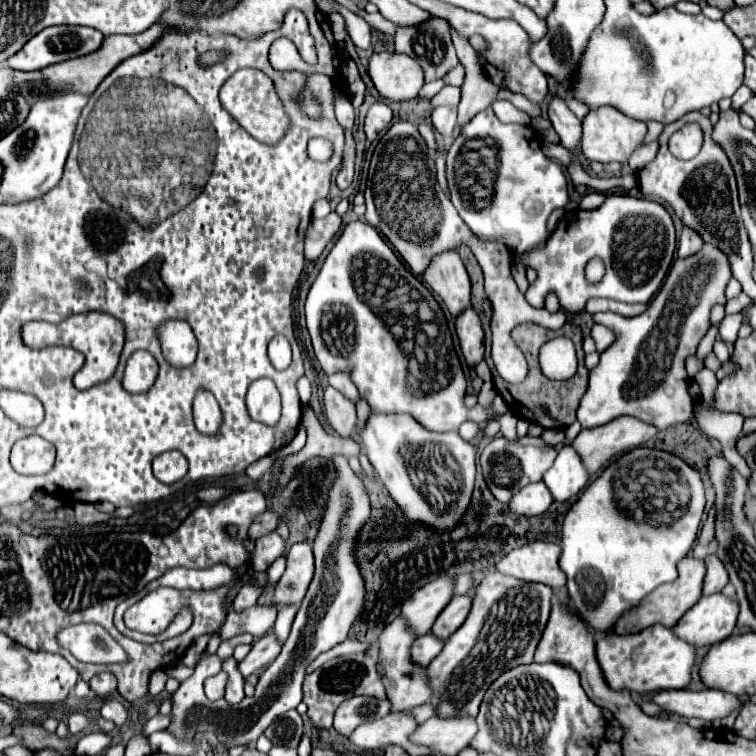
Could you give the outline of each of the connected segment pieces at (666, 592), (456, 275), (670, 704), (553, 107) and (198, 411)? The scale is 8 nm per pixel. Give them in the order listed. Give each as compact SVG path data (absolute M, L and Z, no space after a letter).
M693 555L683 557L683 561L679 561L677 565L679 569L679 577L673 583L665 583L659 585L659 589L655 589L653 593L649 593L641 605L637 605L635 609L627 611L621 621L617 623L615 631L621 635L629 635L629 633L639 633L655 623L663 623L665 627L675 627L679 623L679 619L701 599L703 595L703 577L705 577L705 561L703 559L695 559Z
M457 249L435 255L423 271L423 281L443 299L453 315L459 315L469 305L471 283Z
M717 689L705 691L659 691L653 693L651 701L661 707L665 713L673 713L677 717L699 717L705 721L715 721L719 717L729 715L739 707L739 701L731 693L723 693Z
M563 99L549 101L549 119L561 139L561 145L569 151L575 151L581 141L581 121L569 111Z
M199 391L193 403L193 421L199 433L203 435L217 435L223 423L223 415L215 397L207 391Z

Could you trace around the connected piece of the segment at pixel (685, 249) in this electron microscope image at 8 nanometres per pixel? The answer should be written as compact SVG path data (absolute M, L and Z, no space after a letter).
M683 227L681 237L679 237L679 249L677 249L677 257L685 259L691 257L695 253L699 253L699 247L703 247L703 241L699 239L699 235L687 227Z

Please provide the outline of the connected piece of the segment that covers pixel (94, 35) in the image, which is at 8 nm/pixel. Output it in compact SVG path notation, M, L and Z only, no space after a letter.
M47 27L41 33L37 33L33 39L29 39L19 53L7 59L7 65L49 65L49 63L61 63L65 59L73 59L77 55L89 55L97 51L103 45L103 35L97 29L91 27Z

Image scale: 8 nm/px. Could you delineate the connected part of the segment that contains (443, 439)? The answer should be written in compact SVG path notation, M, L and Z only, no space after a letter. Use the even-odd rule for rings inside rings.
M371 413L361 429L361 449L369 457L373 469L377 471L379 479L389 489L395 503L403 509L405 517L409 517L411 521L423 521L439 531L459 523L461 515L465 513L465 509L471 501L471 491L473 491L473 483L475 483L475 451L477 451L471 443L463 441L459 437L459 433L427 431L409 415ZM423 445L447 445L447 453L451 453L451 457L455 457L455 465L459 465L459 473L463 473L463 489L459 489L459 501L455 501L455 505L459 505L459 509L455 509L455 513L447 513L447 521L443 521L443 517L439 517L439 513L435 513L435 509L431 509L431 505L427 505L427 501L423 501L423 493L419 493L419 489L415 489L415 485L411 485L411 473L407 473L407 469L411 469L411 457L415 457L415 453L419 453L419 449L423 449Z

